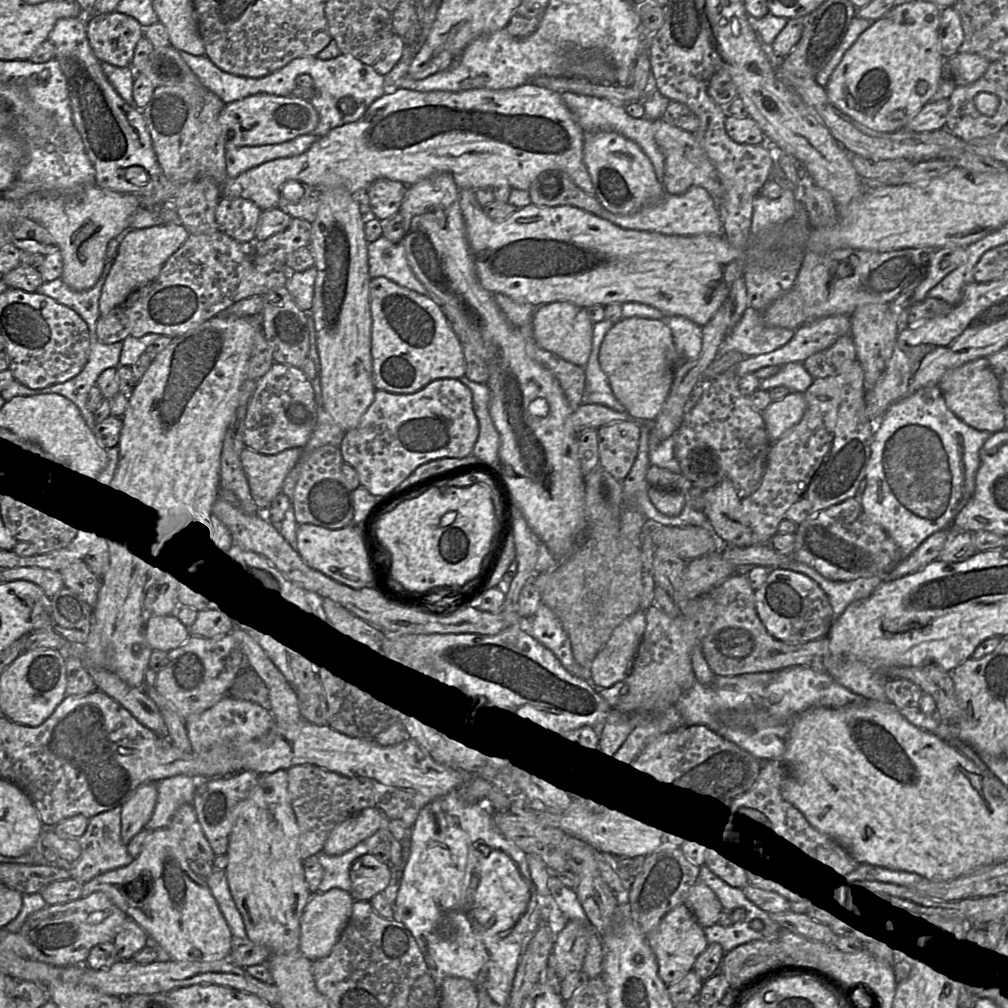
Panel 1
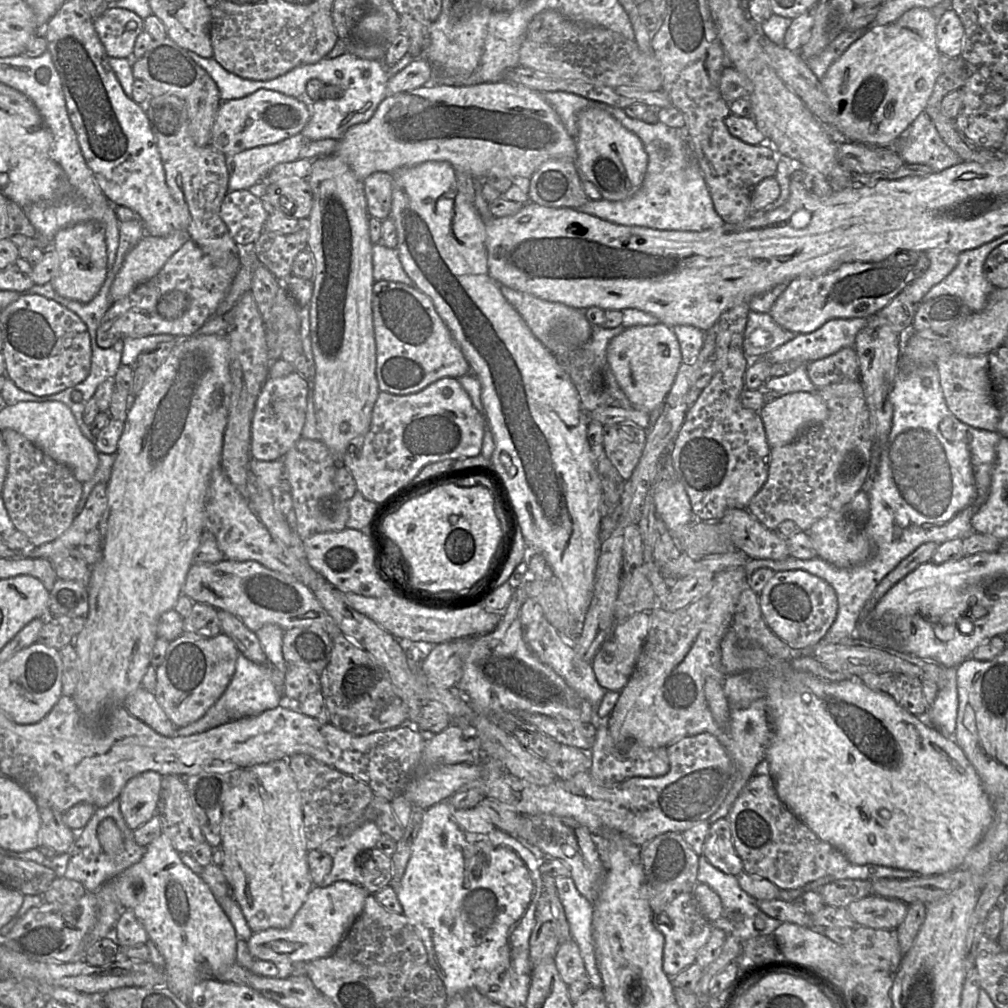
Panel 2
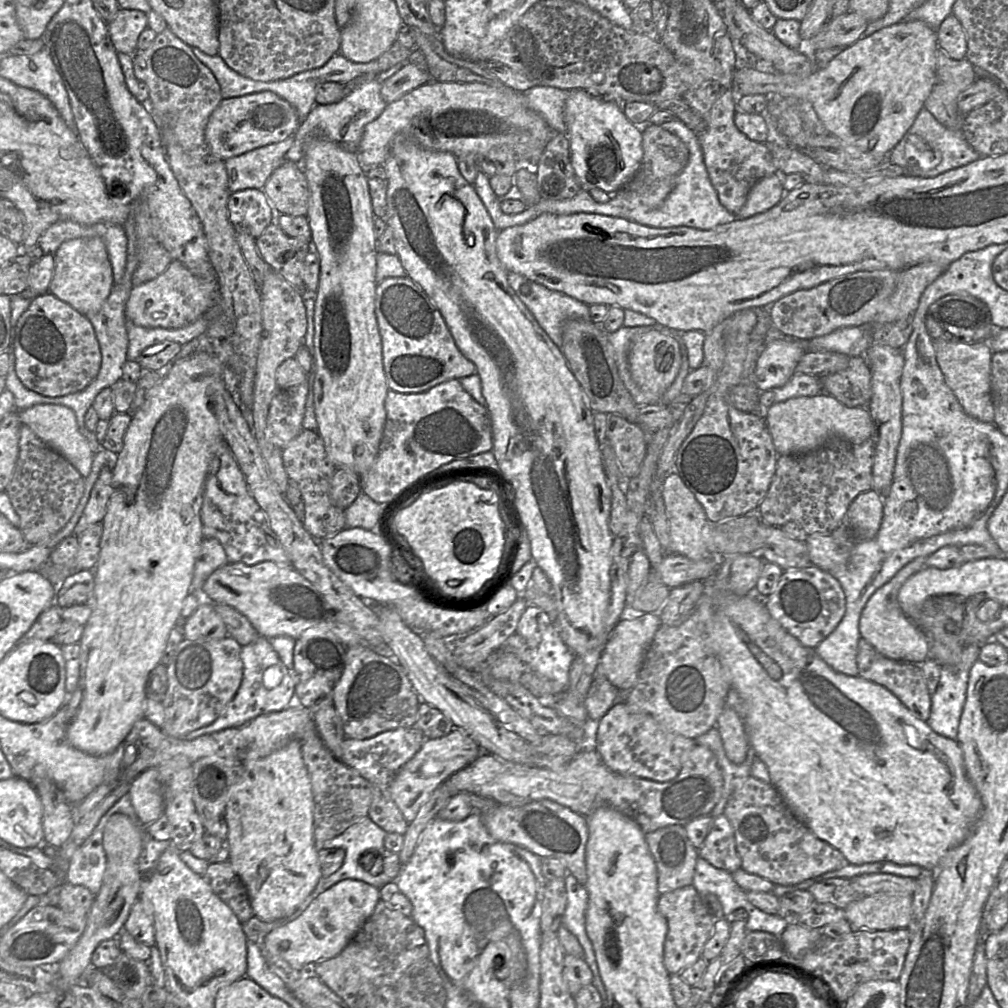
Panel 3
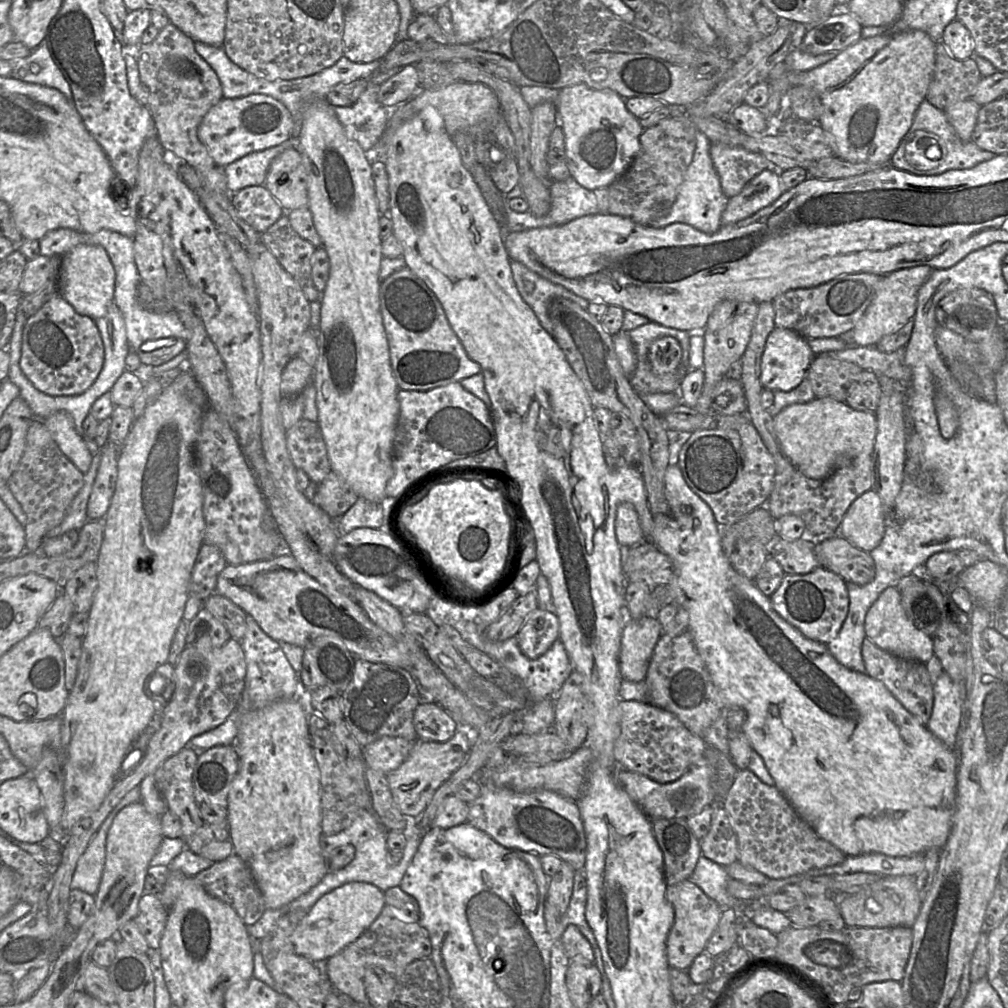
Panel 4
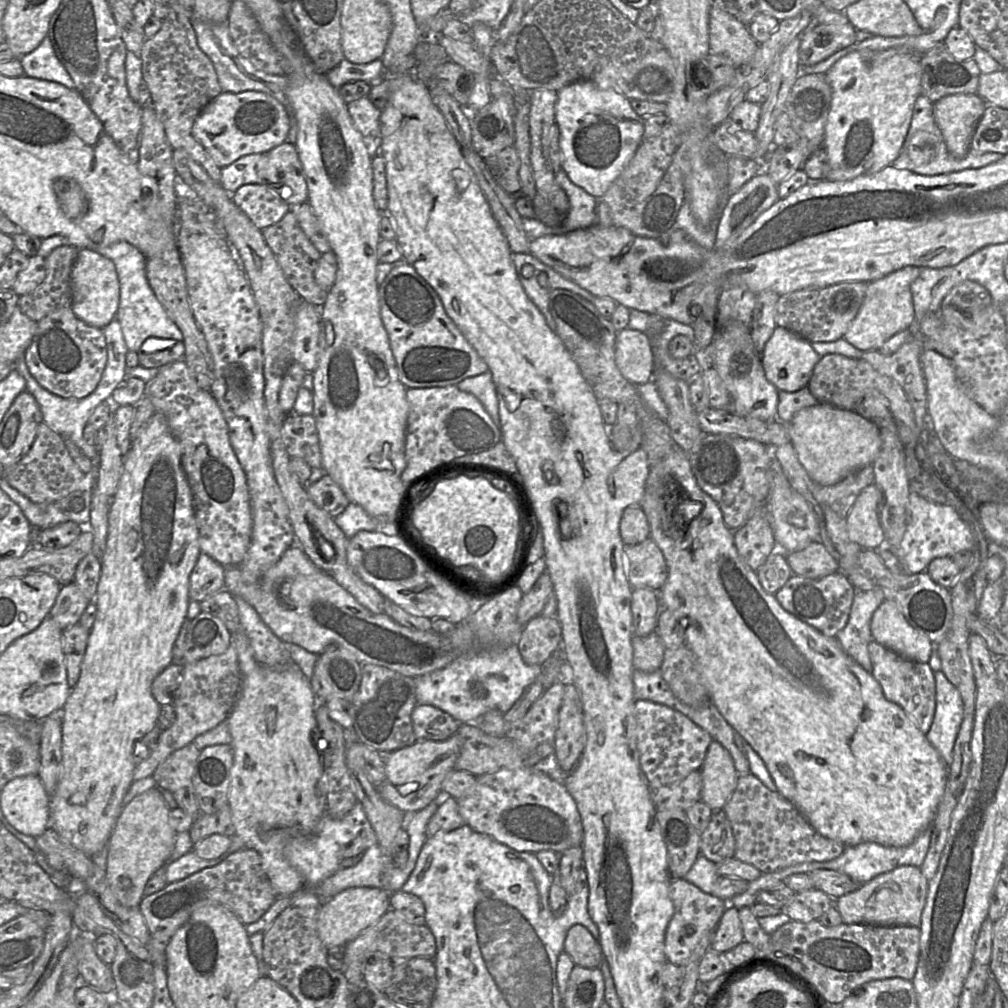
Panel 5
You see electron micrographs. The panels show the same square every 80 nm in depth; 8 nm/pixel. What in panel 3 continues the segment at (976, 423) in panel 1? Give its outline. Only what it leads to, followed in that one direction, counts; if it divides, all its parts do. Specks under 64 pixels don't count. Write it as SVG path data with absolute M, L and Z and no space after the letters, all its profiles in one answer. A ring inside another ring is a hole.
M938 339L934 343L937 363L946 384L953 391L965 413L979 421L993 423L991 395L991 359L993 351L988 341L964 342Z

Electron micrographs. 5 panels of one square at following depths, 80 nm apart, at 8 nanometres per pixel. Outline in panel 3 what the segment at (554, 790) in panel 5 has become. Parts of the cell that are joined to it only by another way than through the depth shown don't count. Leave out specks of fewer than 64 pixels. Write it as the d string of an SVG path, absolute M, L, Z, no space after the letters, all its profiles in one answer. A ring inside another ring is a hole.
M549 799L530 802L519 807L497 805L482 815L482 821L489 834L497 841L523 847L543 858L561 860L580 884L586 885L586 846L589 830L586 817Z

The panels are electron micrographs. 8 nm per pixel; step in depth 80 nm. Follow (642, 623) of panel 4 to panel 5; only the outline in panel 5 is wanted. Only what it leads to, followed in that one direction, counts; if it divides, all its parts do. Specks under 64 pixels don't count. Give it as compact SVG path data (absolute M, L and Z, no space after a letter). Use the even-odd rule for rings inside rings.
M657 631L647 636L634 635L632 646L635 670L653 672L660 669L666 649Z

